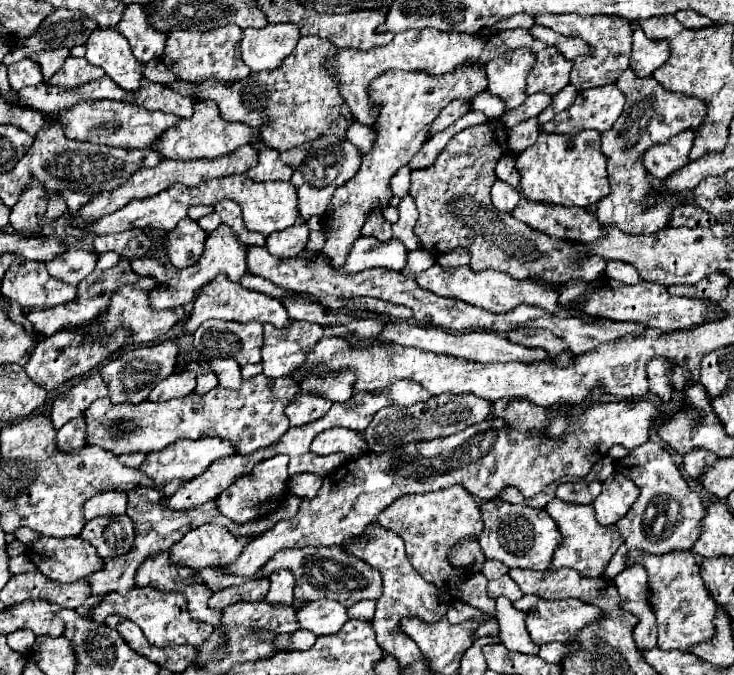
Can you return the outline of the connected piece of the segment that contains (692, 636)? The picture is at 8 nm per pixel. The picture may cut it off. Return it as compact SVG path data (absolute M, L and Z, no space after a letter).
M632 550L628 552L626 566L634 564L644 566L648 574L648 602L654 608L654 616L658 620L658 646L662 650L688 652L692 644L708 642L714 636L714 616L718 604L712 600L702 582L698 558L692 550L676 550L660 556Z

